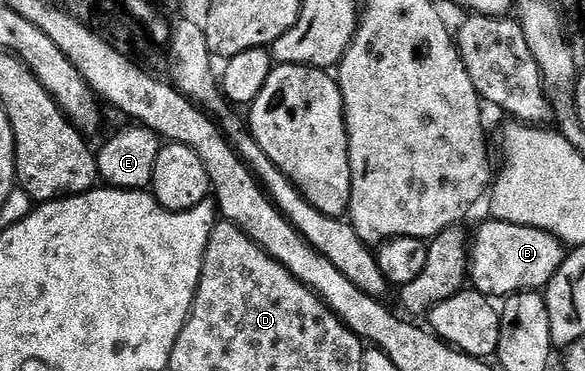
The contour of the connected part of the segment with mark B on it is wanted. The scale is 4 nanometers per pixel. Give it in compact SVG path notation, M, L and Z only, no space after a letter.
M493 218L487 221L487 224L479 226L478 238L472 242L473 287L491 298L545 289L568 255L562 241L551 232L532 226L520 226Z

